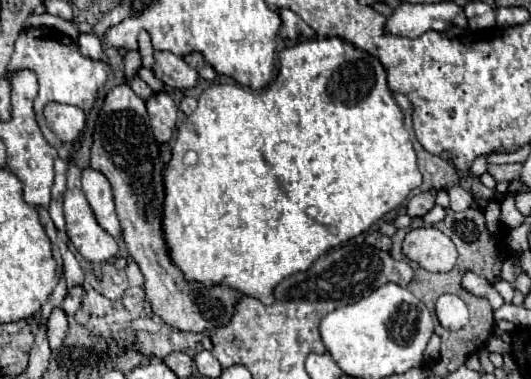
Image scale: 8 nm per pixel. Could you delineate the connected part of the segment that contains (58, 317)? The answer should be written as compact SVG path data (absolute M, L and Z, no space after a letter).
M53 308L47 328L51 330L51 350L57 350L63 344L63 334L67 334L67 314L61 308Z

